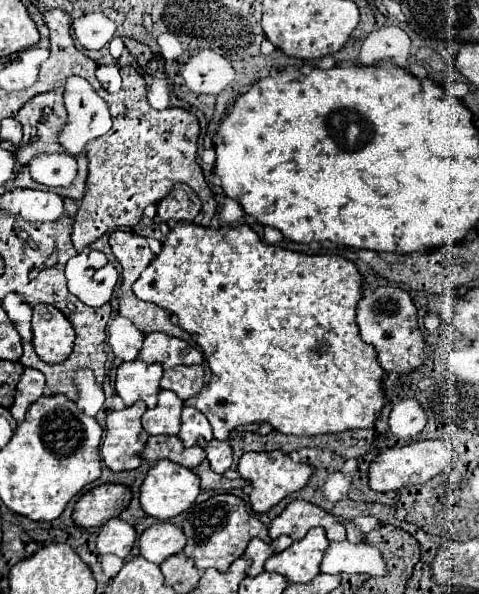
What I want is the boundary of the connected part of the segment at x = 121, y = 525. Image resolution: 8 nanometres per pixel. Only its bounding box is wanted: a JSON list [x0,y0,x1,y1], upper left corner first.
[97,518,137,558]

